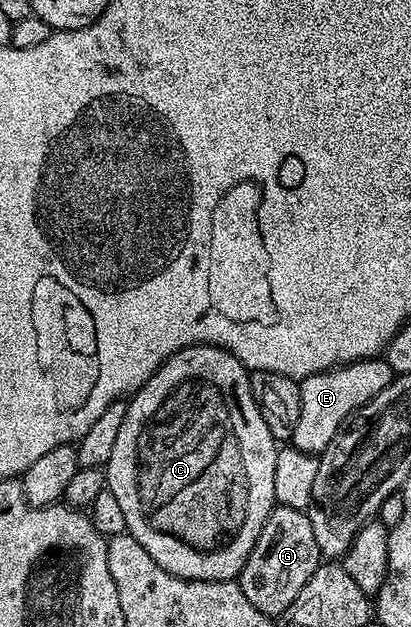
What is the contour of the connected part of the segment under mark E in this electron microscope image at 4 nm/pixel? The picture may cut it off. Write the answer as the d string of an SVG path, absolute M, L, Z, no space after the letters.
M378 356L300 379L301 411L299 424L295 424L293 429L292 445L305 454L320 455L341 433L351 416L356 415L362 406L367 405L376 394L383 392L383 388L393 383L394 377L395 371L389 367L389 363L384 357Z

